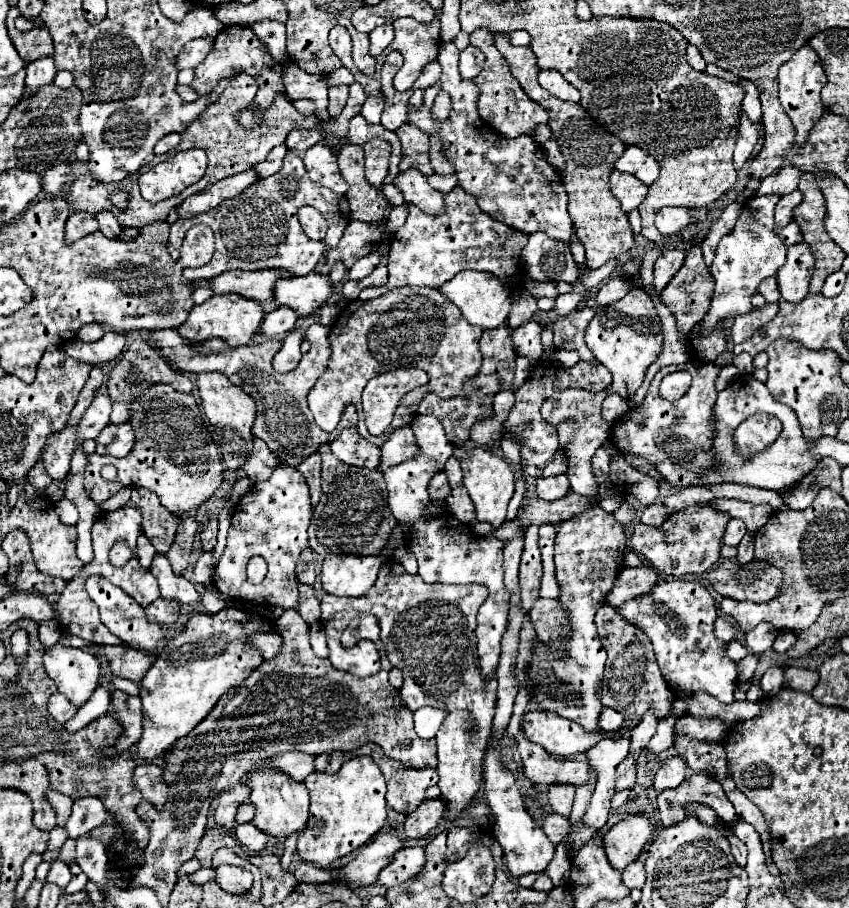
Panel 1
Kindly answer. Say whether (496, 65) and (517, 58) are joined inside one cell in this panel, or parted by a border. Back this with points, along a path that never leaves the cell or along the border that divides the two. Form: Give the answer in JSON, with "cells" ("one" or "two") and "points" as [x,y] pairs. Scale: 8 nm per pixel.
{"cells":"two","points":[[494,36],[495,47],[507,60],[511,75],[517,79],[523,91],[535,103],[538,103],[549,112],[548,126]]}

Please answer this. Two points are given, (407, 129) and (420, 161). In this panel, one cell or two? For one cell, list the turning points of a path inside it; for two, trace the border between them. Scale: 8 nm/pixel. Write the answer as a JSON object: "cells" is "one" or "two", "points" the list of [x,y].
{"cells":"one","points":[[414,142],[417,159]]}

